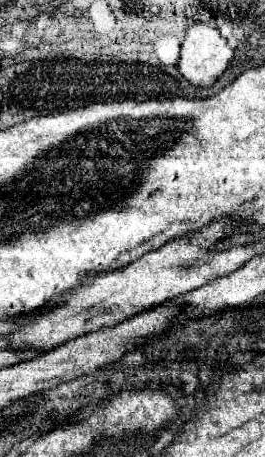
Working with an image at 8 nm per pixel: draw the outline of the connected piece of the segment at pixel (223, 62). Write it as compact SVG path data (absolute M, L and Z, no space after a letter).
M195 23L181 45L179 71L195 87L213 87L231 65L235 53L215 27Z

